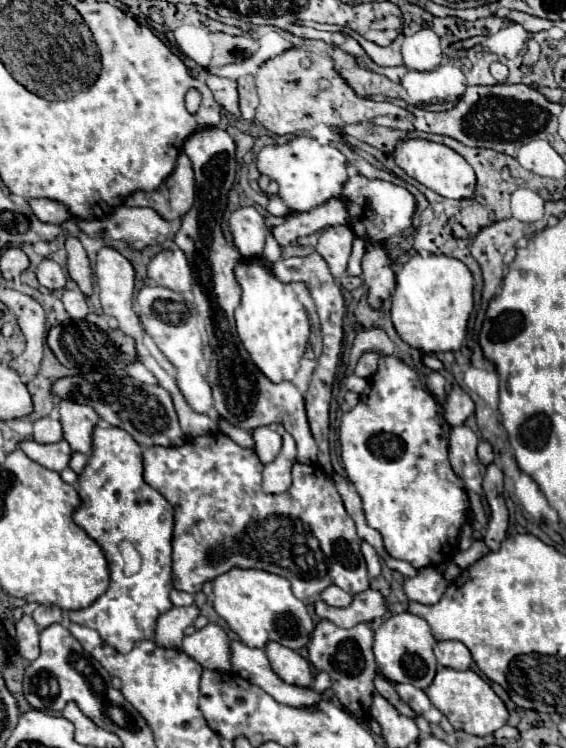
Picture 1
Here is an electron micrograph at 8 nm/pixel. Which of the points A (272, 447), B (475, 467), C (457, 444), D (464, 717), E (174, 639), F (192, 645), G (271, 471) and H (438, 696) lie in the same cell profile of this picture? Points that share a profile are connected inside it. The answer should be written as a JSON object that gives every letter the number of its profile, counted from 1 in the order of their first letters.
{"A":1,"B":2,"C":2,"D":3,"E":4,"F":5,"G":6,"H":3}

